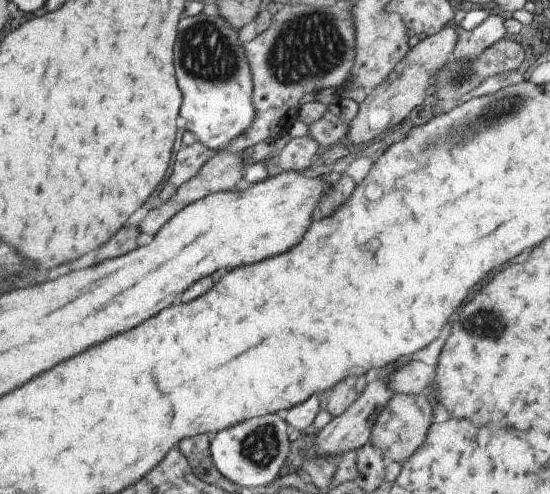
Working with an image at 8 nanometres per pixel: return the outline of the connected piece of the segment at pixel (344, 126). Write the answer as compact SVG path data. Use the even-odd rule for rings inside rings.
M337 100L328 105L328 111L314 123L309 125L309 135L319 142L323 149L327 149L343 141L349 134L351 122L358 114L360 105L354 101L343 102Z

